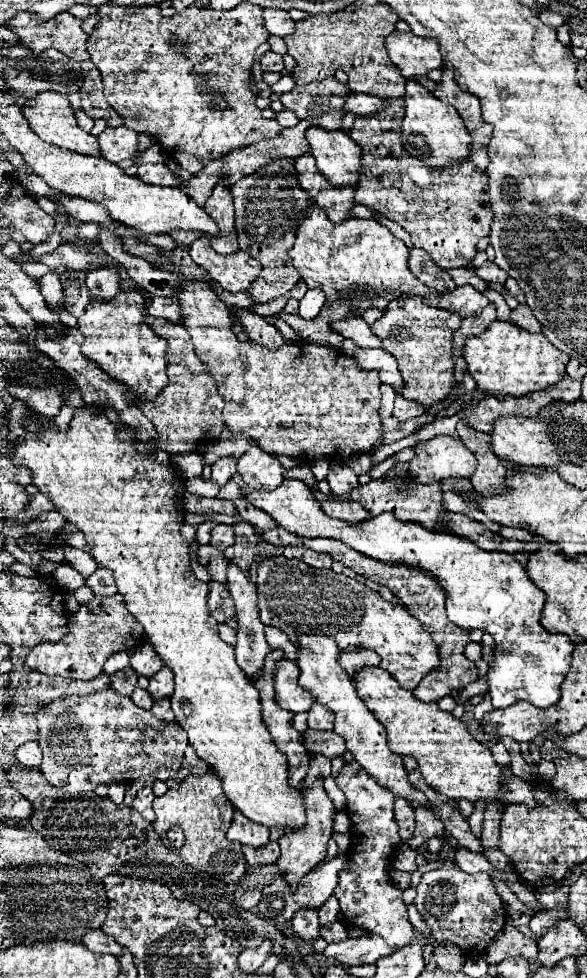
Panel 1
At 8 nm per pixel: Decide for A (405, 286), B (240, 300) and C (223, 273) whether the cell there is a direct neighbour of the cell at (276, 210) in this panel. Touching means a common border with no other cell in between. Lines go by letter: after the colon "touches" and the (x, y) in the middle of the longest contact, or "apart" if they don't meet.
A: touches (294, 241)
B: touches (251, 296)
C: touches (259, 263)

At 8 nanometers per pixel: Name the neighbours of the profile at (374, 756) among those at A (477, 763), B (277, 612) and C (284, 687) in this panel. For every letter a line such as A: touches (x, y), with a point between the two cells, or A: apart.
A: touches (376, 718)
B: touches (320, 635)
C: touches (304, 687)

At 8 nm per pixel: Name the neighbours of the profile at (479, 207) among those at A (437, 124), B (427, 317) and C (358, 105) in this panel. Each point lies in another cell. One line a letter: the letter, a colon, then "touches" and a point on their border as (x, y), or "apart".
A: touches (433, 166)
B: apart
C: touches (373, 112)

